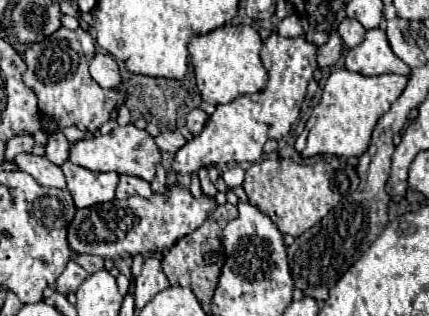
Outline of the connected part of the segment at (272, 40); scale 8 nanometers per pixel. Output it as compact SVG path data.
M272 33L260 51L262 63L268 69L268 85L260 93L242 95L232 103L218 105L210 115L208 125L200 135L188 141L174 157L172 169L180 175L192 175L204 165L224 165L224 163L244 163L258 161L262 147L268 139L280 141L288 135L292 123L298 119L308 81L312 79L316 63L316 45L308 43L304 37L280 37Z

